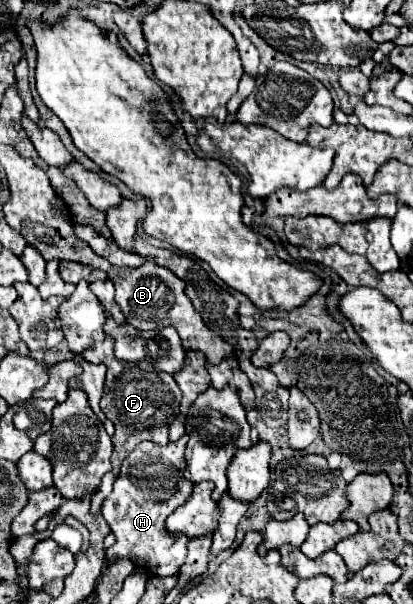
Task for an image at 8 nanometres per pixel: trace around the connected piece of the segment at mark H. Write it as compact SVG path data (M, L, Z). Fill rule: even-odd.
M186 434L166 446L142 442L124 458L114 490L102 504L102 516L116 536L116 544L106 550L108 560L114 560L114 556L126 556L134 564L140 564L150 574L158 576L174 576L182 566L188 538L172 536L164 522L192 494L192 482L184 478L186 442Z

